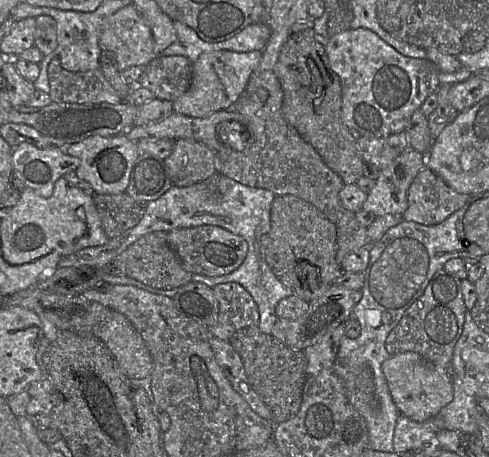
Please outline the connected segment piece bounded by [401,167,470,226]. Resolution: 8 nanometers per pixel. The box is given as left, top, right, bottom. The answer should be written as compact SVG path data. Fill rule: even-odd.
M425 167L408 189L408 206L401 216L404 221L427 226L436 225L461 209L469 197L470 195L456 192L437 174Z

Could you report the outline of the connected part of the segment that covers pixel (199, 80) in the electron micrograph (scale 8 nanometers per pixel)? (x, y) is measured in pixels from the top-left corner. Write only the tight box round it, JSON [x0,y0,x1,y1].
[173,50,262,118]

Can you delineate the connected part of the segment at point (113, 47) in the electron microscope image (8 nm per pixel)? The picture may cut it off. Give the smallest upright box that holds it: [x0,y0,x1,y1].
[98,4,156,72]

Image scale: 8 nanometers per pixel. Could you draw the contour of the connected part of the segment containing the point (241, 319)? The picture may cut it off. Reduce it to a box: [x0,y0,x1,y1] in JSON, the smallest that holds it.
[210,282,257,341]

